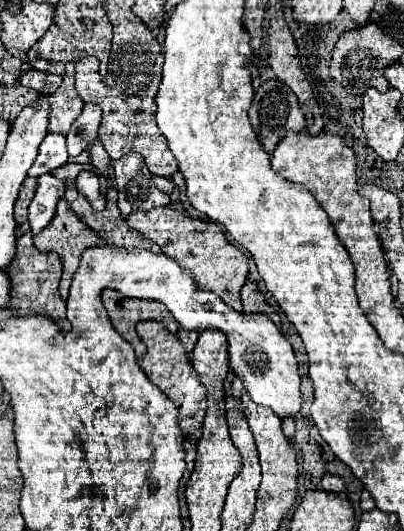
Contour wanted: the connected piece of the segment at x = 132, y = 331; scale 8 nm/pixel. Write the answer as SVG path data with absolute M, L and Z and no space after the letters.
M104 290L102 302L114 330L134 346L136 358L144 356L142 342L136 334L136 324L140 320L160 320L168 328L168 332L172 332L172 334L178 332L178 322L174 320L174 316L168 310L164 310L164 304L160 304L160 302L126 298L116 290Z

